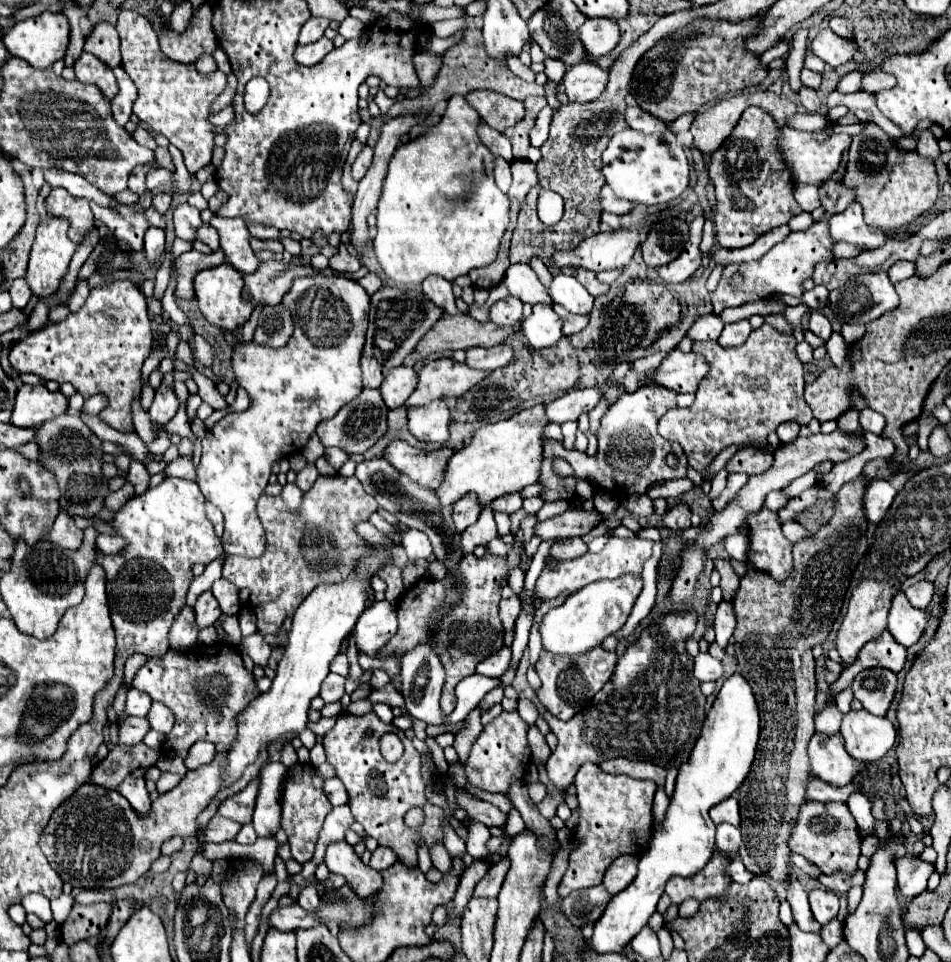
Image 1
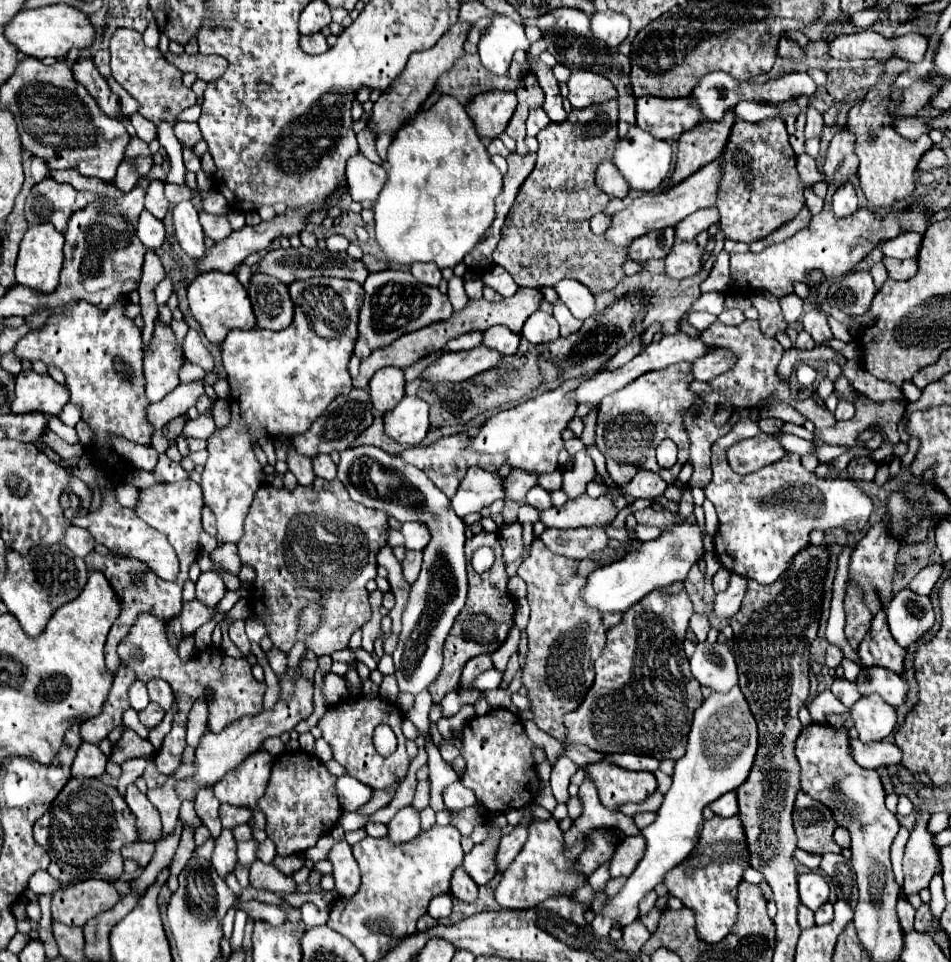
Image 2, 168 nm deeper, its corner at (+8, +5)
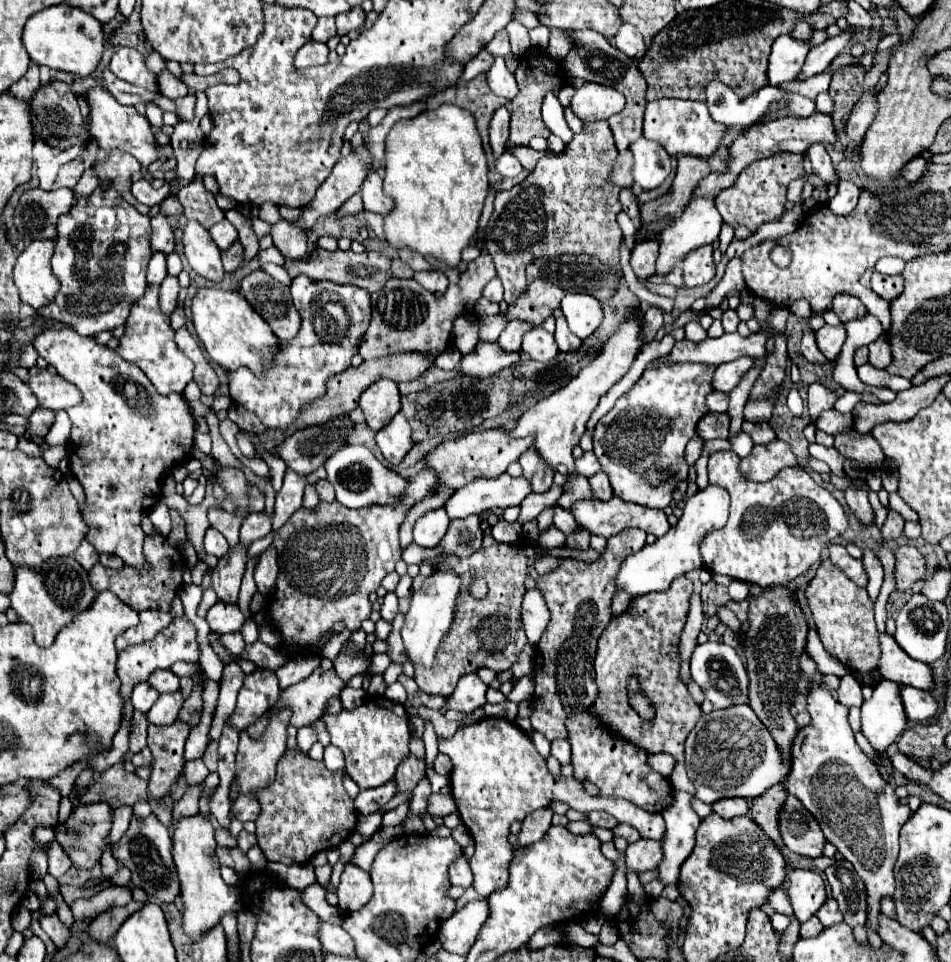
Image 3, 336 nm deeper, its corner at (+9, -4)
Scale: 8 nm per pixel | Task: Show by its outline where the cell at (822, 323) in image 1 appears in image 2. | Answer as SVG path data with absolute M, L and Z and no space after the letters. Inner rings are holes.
M808 311L802 317L802 323L804 323L804 329L812 335L812 339L816 343L824 343L824 341L832 339L832 331L830 331L830 325L828 325L828 315L826 313Z

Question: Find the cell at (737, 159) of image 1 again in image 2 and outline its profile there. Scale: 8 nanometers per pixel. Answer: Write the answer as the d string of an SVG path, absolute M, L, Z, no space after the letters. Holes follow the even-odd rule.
M782 117L756 125L736 121L730 141L724 149L722 169L724 173L716 207L720 211L720 229L728 239L742 243L764 239L780 225L794 219L804 207L804 187L796 171L796 153L788 143L786 123Z

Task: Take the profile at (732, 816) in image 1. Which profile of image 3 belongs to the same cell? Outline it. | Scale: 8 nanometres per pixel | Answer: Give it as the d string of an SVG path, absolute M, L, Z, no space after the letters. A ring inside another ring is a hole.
M725 798L725 800L717 800L713 802L713 812L719 814L721 818L735 818L735 816L743 816L749 812L749 804L745 798Z

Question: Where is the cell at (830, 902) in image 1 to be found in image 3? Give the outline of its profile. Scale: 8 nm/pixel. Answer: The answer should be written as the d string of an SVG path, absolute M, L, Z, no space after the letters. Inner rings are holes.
M791 870L789 898L799 922L809 920L825 902L825 884L817 872Z

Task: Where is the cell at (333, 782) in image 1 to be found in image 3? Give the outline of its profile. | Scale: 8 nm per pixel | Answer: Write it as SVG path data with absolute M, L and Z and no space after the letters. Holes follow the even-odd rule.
M387 782L381 788L373 788L373 790L361 790L355 798L353 798L353 806L357 810L359 816L367 816L377 812L385 802L389 802L395 796L395 782Z

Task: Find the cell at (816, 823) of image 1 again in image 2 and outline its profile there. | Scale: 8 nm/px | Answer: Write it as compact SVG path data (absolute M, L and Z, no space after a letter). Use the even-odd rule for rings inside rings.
M800 791L796 795L794 829L796 829L796 837L798 837L798 847L808 853L824 855L824 853L842 851L832 839L836 821L832 817L830 809L826 805L822 805L820 801L810 799L804 791Z

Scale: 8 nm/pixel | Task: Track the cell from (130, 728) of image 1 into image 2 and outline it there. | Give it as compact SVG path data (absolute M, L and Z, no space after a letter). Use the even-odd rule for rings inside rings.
M150 703L146 709L142 709L140 713L140 721L148 727L148 729L152 729L152 727L156 727L160 721L162 721L162 717L166 715L166 711L158 705L158 703Z

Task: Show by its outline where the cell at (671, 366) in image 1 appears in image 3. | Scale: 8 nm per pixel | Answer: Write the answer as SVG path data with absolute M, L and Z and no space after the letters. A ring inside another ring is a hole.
M737 358L737 360L731 360L731 362L725 362L725 364L719 364L715 368L715 374L713 374L713 390L719 390L719 392L731 392L741 376L753 366L753 358Z

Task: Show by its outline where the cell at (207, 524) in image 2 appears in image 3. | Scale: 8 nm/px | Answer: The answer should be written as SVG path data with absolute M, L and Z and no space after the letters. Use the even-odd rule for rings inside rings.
M209 528L207 534L205 534L205 550L217 558L221 558L229 548L227 548L227 542L225 538L219 536L219 530L213 530Z

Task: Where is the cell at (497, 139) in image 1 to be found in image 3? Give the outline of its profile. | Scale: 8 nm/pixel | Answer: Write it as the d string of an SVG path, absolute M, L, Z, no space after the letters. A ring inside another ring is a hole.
M503 152L503 156L499 156L495 164L497 164L497 172L503 178L515 178L523 170L521 164L519 164L519 160L513 154L509 154L509 152Z

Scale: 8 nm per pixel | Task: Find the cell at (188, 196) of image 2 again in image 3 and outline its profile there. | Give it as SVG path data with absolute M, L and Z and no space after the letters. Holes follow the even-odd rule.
M199 175L195 176L191 184L181 188L175 198L183 204L183 214L187 216L187 220L197 220L205 228L211 228L225 218L223 210L219 210L215 202L215 194L211 194L203 186L202 177Z

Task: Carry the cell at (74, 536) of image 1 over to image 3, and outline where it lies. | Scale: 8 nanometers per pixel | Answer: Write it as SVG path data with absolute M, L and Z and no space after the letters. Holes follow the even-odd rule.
M87 540L81 542L81 546L73 552L73 556L75 556L75 560L77 560L85 570L91 570L91 568L97 564L97 560L99 560L99 554L95 552L95 548L93 548Z

